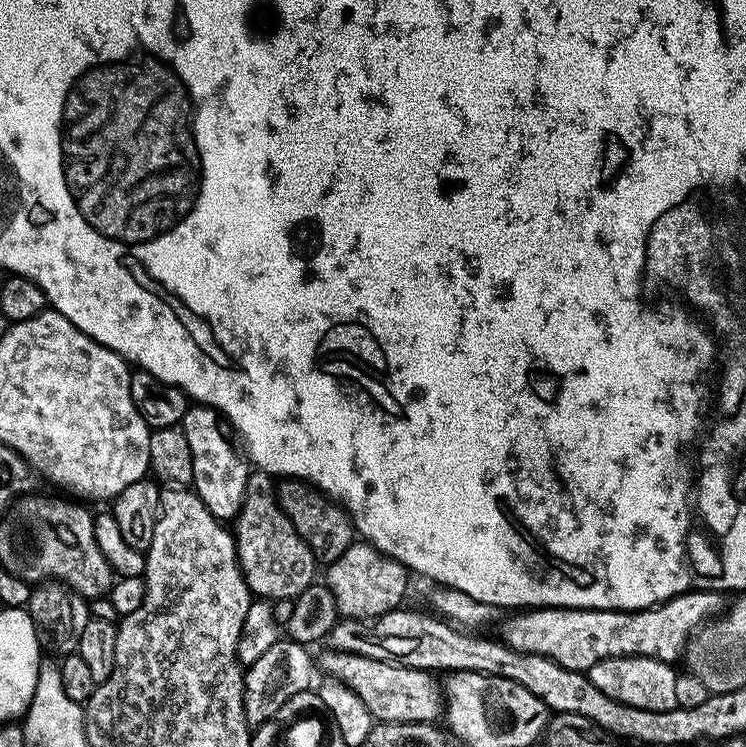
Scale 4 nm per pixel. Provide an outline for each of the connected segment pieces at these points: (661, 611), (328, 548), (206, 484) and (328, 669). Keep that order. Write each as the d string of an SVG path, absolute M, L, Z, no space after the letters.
M684 592L655 608L642 608L639 612L617 612L614 608L533 608L520 610L508 620L502 640L509 647L519 652L540 654L566 666L570 670L587 673L598 662L611 656L649 656L652 660L676 662L685 655L694 633L705 622L721 615L726 600L718 592Z
M284 478L277 483L276 497L278 506L294 522L294 530L298 530L300 537L310 546L317 565L327 566L333 564L354 542L354 529L352 519L343 504L331 500L319 488L309 484L307 480L293 480Z
M207 404L189 407L182 427L186 434L186 443L190 445L190 458L194 458L194 478L191 487L198 494L198 498L206 502L206 510L210 510L210 514L214 514L216 520L235 521L244 501L250 471L245 453L237 445L237 449L232 445L225 421L215 408L210 408Z
M324 650L318 656L318 668L337 684L344 684L358 698L362 698L373 721L381 724L427 724L442 716L442 688L437 677L420 668L407 668L401 664L366 658L362 654Z

